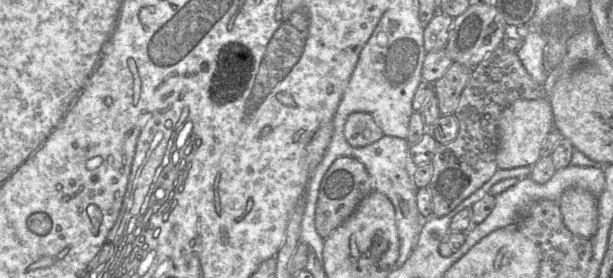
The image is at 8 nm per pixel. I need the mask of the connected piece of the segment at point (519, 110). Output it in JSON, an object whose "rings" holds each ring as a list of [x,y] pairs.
{"rings":[[[548,98],[516,100],[499,119],[499,143],[496,162],[499,169],[533,166],[541,157],[541,148],[547,135],[554,129],[554,118]]]}

